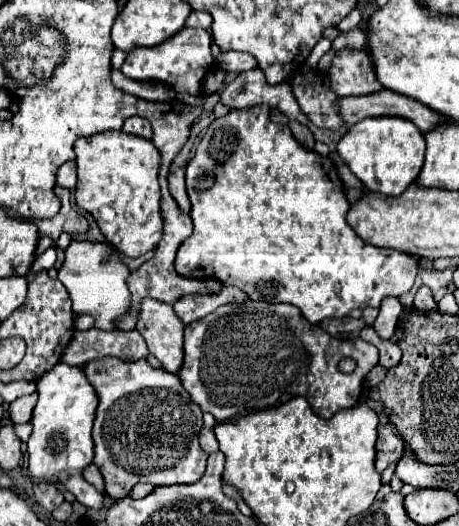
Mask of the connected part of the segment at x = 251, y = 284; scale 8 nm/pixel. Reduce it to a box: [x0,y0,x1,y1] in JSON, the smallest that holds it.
[175,106,417,324]

